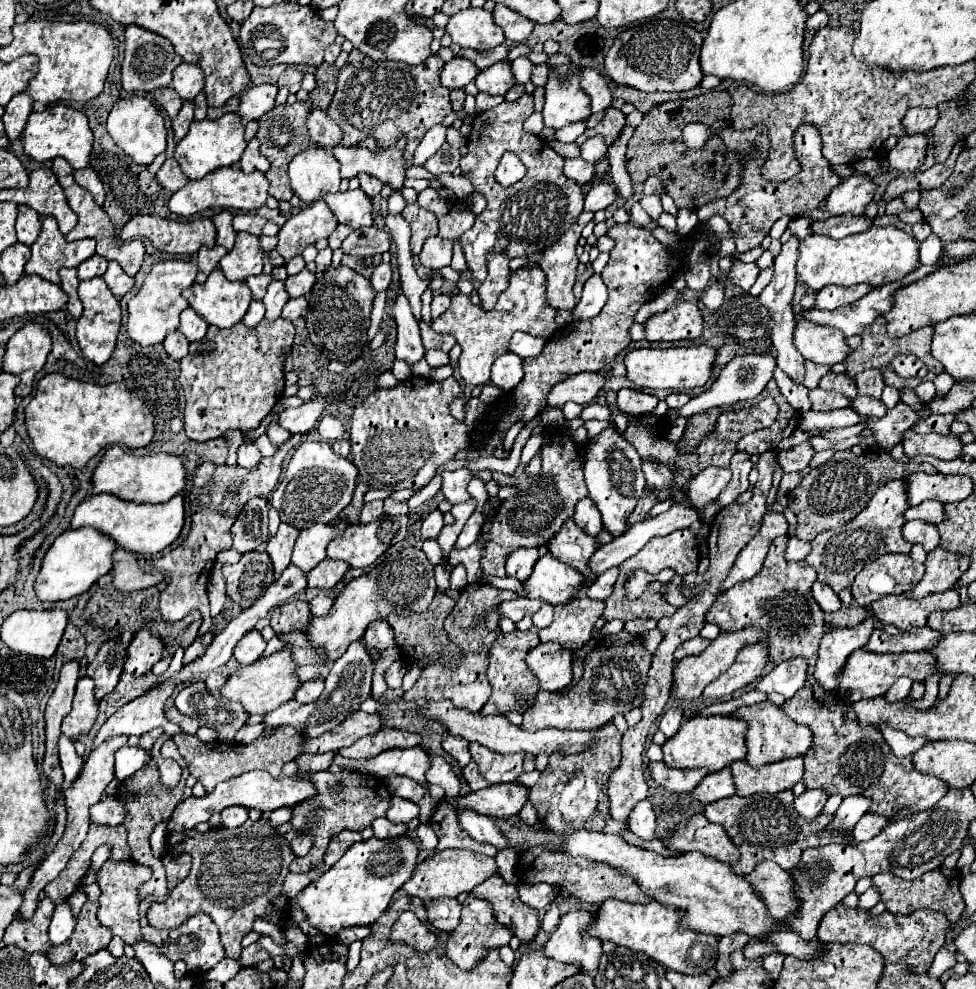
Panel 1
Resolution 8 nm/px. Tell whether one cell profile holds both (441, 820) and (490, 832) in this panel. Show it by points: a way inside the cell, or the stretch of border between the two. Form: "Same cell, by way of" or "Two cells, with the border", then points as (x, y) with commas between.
Two cells, with the border (457, 812), (460, 827), (465, 829), (472, 839), (487, 844), (487, 846), (494, 846), (498, 850)

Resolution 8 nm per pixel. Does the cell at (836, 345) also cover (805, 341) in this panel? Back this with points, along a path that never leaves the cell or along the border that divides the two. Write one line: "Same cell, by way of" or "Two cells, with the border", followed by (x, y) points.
Same cell, by way of (820, 342)

